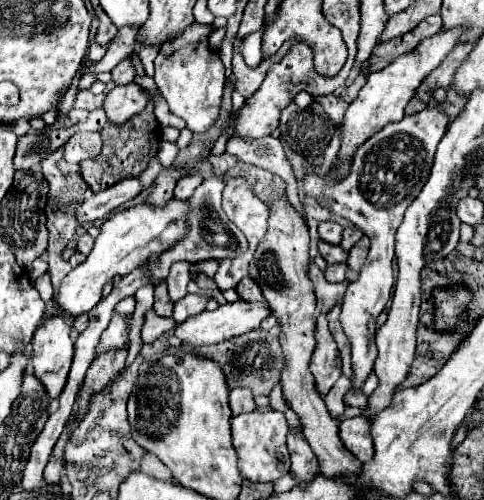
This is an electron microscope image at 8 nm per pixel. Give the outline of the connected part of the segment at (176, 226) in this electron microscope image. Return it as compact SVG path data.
M173 198L165 206L137 204L131 208L115 210L101 226L99 236L95 238L95 246L89 252L87 260L73 268L61 282L57 306L71 312L73 316L89 312L99 300L103 286L111 282L115 276L127 276L131 270L139 268L151 256L171 250L183 234L187 234L187 216L191 214L191 204L187 200Z

